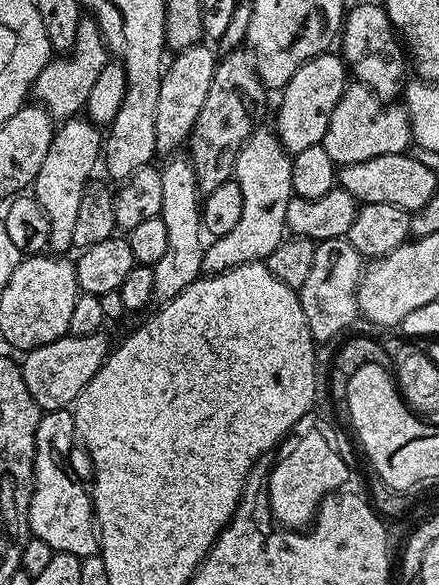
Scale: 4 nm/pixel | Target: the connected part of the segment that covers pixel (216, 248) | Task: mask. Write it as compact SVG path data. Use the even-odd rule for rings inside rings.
M254 130L253 136L239 149L237 164L233 170L239 189L243 192L243 213L235 229L223 233L206 246L202 272L217 275L244 263L264 261L286 238L287 201L294 197L291 185L290 152L279 141L276 130Z

